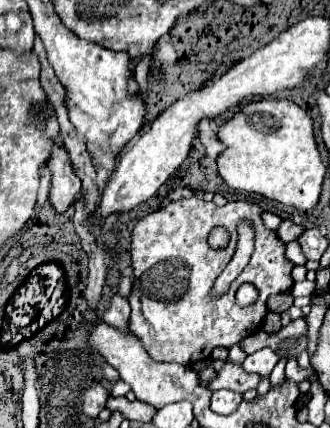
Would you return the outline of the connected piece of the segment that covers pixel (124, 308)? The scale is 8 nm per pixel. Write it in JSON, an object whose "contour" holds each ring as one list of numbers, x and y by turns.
{"contour":[[116,294,104,314,104,322,110,324,116,330,122,330,124,334,130,334,128,330,128,320,130,320,130,304,124,300,120,294]]}

